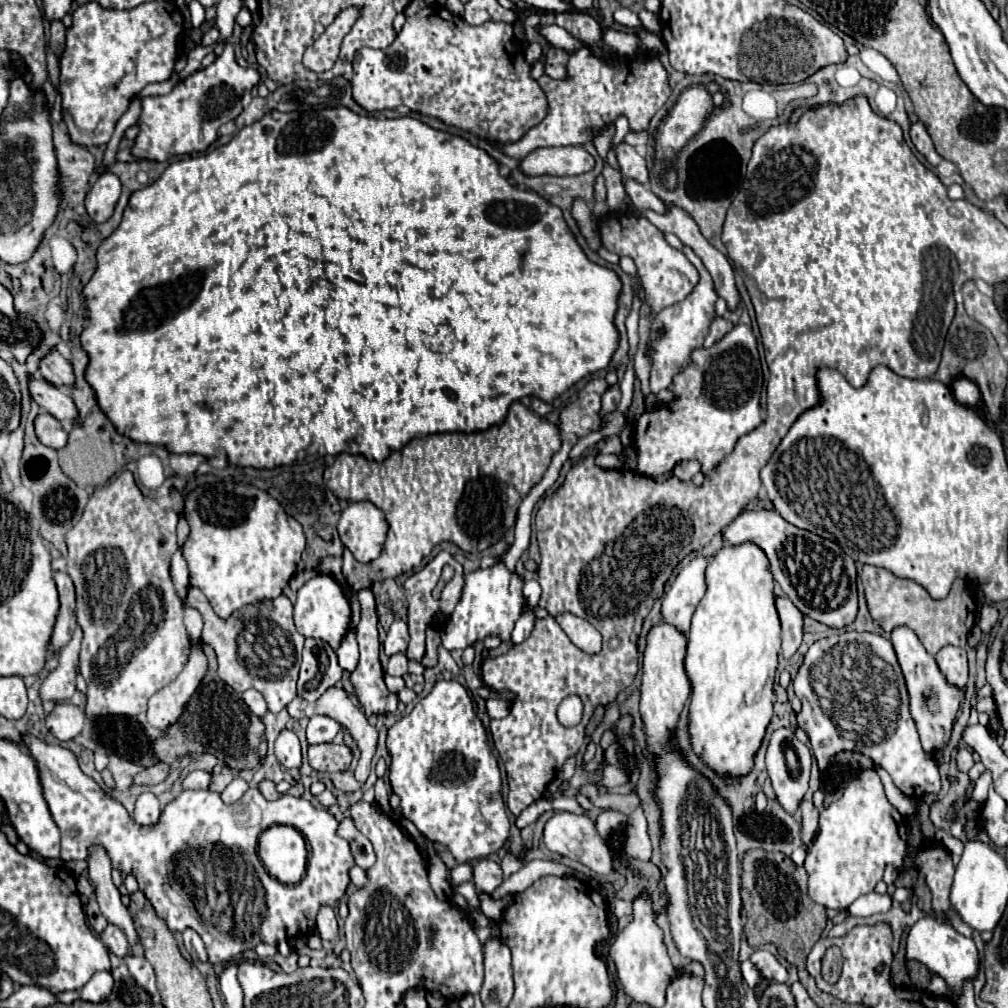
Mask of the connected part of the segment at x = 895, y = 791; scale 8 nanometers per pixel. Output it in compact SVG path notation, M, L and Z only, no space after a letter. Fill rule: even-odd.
M875 764L875 770L877 770L877 774L881 776L881 782L883 782L883 788L885 788L885 796L887 796L887 800L899 810L899 813L904 816L909 816L914 813L915 808L913 806L911 798L905 796L895 784L893 784L893 780L891 780L891 776L879 766L879 764Z

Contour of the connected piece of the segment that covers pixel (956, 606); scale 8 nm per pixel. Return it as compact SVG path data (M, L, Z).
M863 566L861 580L865 586L869 612L871 612L873 620L885 632L891 632L895 626L909 626L919 636L919 640L923 642L923 646L927 648L927 652L931 656L935 656L939 652L939 648L943 648L947 644L965 648L967 636L975 624L975 608L967 606L967 598L963 594L963 590L965 590L963 580L955 580L949 596L943 600L933 600L925 592L925 588L919 586L917 582L897 578L889 570L883 570L877 566Z

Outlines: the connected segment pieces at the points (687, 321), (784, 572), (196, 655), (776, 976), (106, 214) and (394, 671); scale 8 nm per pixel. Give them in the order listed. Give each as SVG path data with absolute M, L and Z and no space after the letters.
M683 246L683 254L687 256L687 260L699 270L699 284L697 288L681 302L663 308L653 322L661 322L659 326L665 328L663 334L657 334L657 328L653 328L651 334L651 346L653 346L653 360L651 360L651 392L659 394L659 390L669 388L671 380L675 378L675 372L683 372L683 368L687 368L687 364L691 364L691 352L695 348L703 346L705 336L709 334L709 326L715 318L715 302L717 302L717 292L713 288L713 280L711 274L707 272L707 268L703 266L703 262L695 256L695 252L689 246Z
M753 510L739 514L723 532L729 544L755 542L769 558L775 580L787 598L799 608L801 614L833 628L845 628L857 618L857 586L855 562L847 556L837 542L823 540L821 536L801 530L781 518L775 510Z
M195 644L191 648L191 656L183 672L171 684L167 684L149 698L147 710L149 724L159 730L165 730L169 724L173 724L181 716L187 700L197 690L205 672L207 672L207 656L203 654L201 646Z
M755 950L753 956L751 956L751 960L753 960L753 964L761 970L761 974L763 974L767 980L773 980L773 982L787 982L787 968L781 966L781 964L777 962L777 958L775 958L771 952Z
M105 172L97 178L97 182L91 186L91 196L85 200L87 214L93 222L103 224L113 216L115 204L121 194L121 182L111 172Z
M395 654L389 658L387 664L387 674L391 676L403 676L407 672L407 656L405 654Z

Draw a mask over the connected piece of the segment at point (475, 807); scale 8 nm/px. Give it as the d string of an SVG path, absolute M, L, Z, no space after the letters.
M439 682L429 696L419 700L413 710L395 722L387 732L387 752L391 756L389 780L401 798L401 814L411 820L431 842L443 844L457 862L487 858L507 842L509 820L501 800L499 764L487 744L485 728L477 718L467 690L459 682Z

